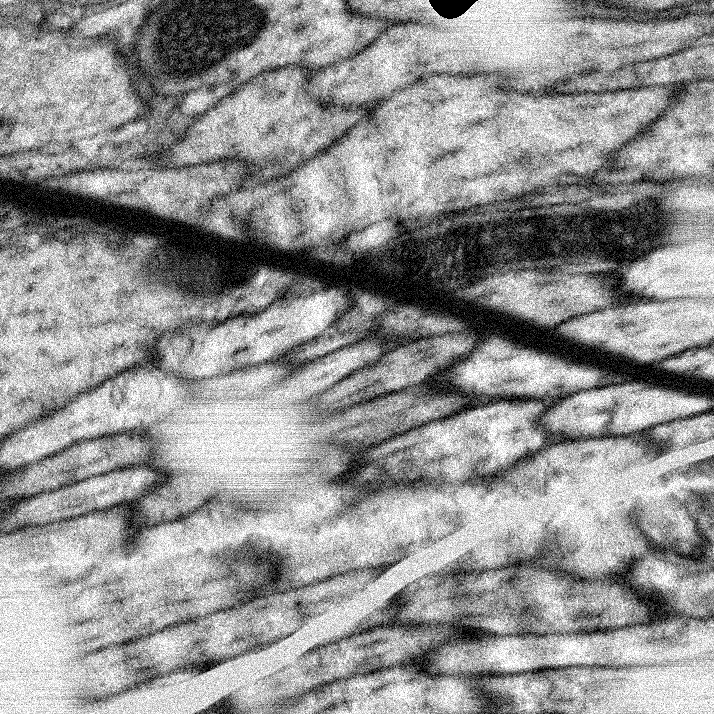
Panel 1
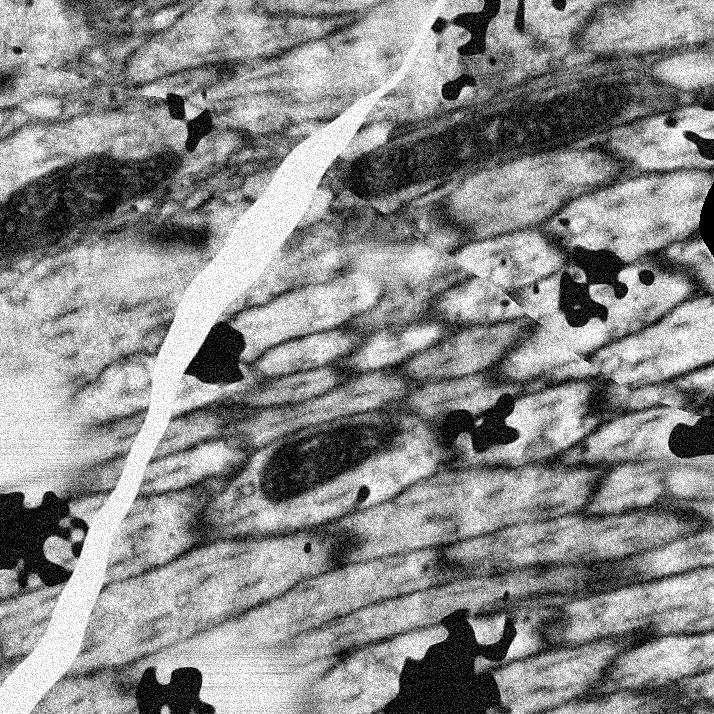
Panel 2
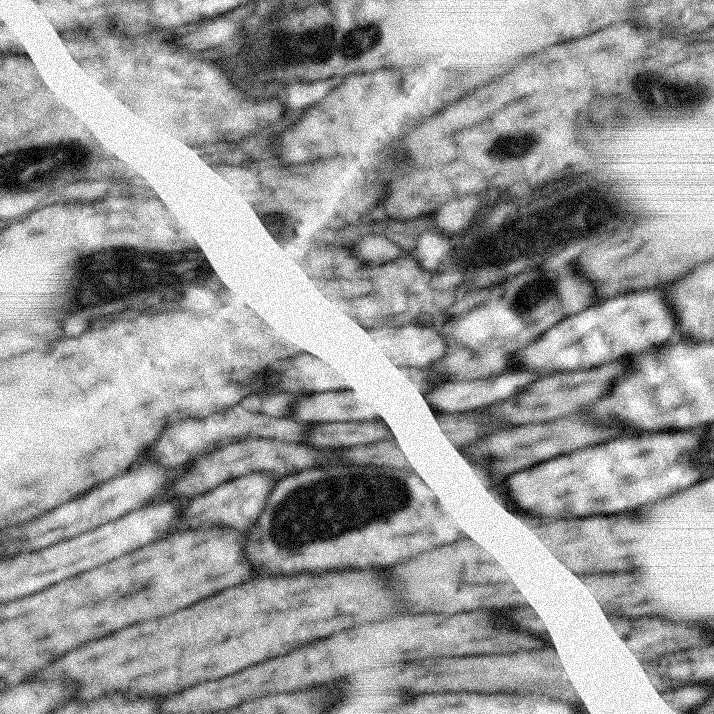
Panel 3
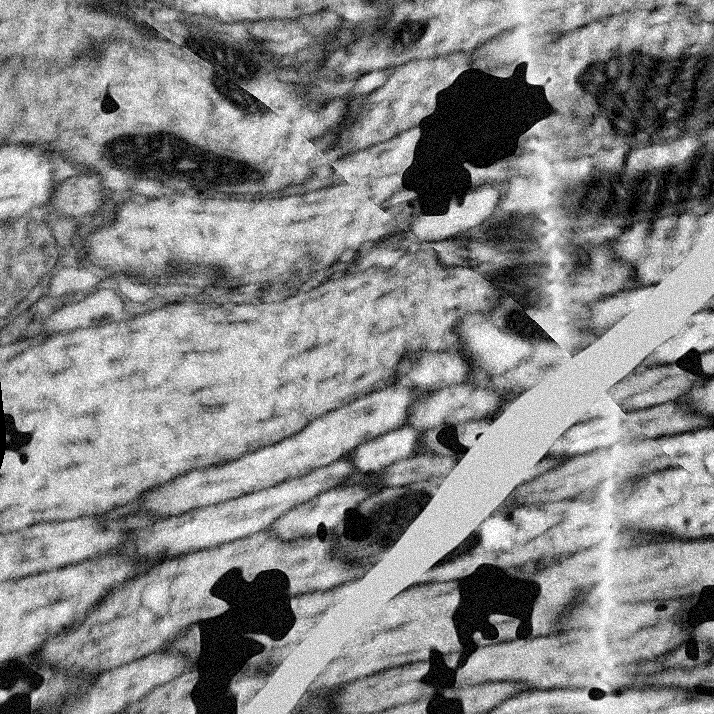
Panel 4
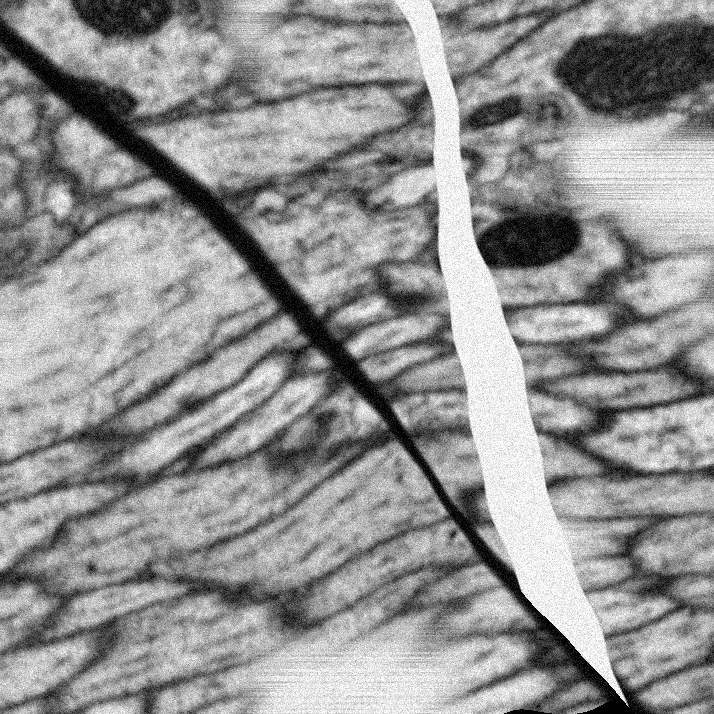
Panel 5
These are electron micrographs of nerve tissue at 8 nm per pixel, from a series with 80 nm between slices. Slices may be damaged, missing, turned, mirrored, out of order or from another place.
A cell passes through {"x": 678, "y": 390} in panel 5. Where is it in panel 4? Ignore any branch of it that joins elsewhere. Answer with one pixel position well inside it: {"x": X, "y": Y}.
{"x": 640, "y": 457}

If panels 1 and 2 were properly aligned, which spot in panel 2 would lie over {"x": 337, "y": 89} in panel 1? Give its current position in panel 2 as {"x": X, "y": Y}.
{"x": 268, "y": 12}

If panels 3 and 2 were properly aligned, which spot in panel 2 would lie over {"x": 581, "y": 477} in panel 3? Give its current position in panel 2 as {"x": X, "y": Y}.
{"x": 541, "y": 415}

